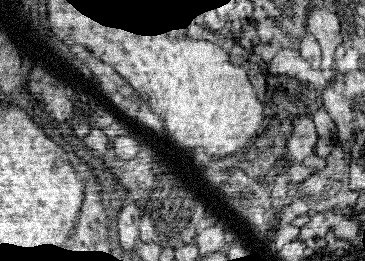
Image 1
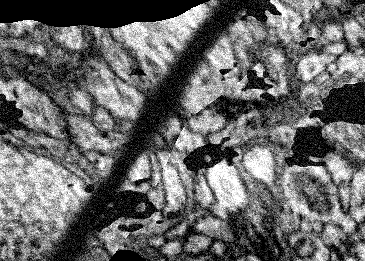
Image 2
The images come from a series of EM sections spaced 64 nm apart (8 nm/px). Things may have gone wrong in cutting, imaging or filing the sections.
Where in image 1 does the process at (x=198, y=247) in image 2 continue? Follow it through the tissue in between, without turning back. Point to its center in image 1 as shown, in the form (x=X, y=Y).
(x=185, y=255)

